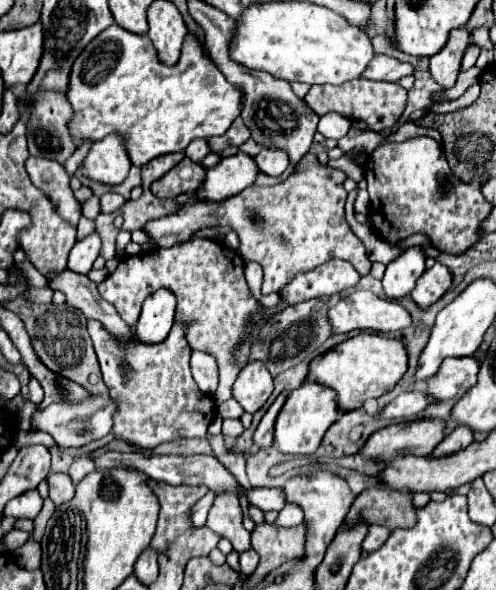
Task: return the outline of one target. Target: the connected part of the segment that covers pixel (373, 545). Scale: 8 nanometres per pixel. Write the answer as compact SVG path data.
M369 526L369 532L367 532L367 536L365 536L363 544L361 544L363 552L373 552L373 550L381 548L389 534L391 532L387 528L383 528L383 526Z

